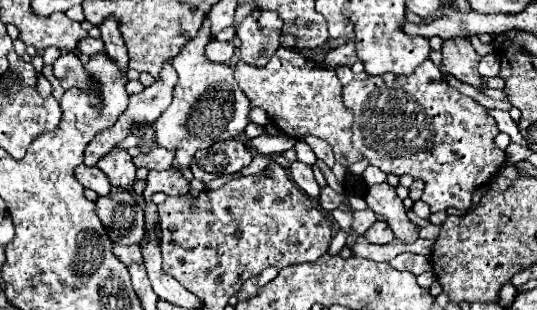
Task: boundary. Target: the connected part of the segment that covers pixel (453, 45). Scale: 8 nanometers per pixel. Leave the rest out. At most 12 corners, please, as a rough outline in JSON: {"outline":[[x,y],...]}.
{"outline":[[468,38],[444,40],[442,64],[454,78],[480,90],[480,56]]}

